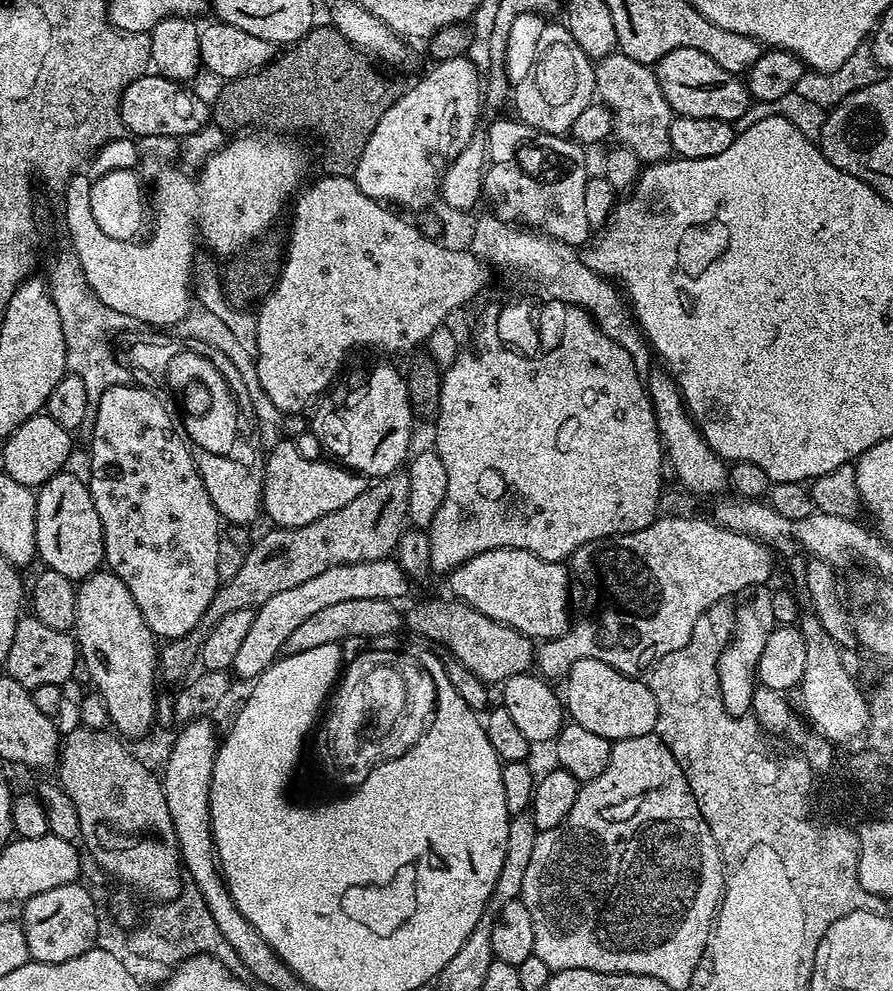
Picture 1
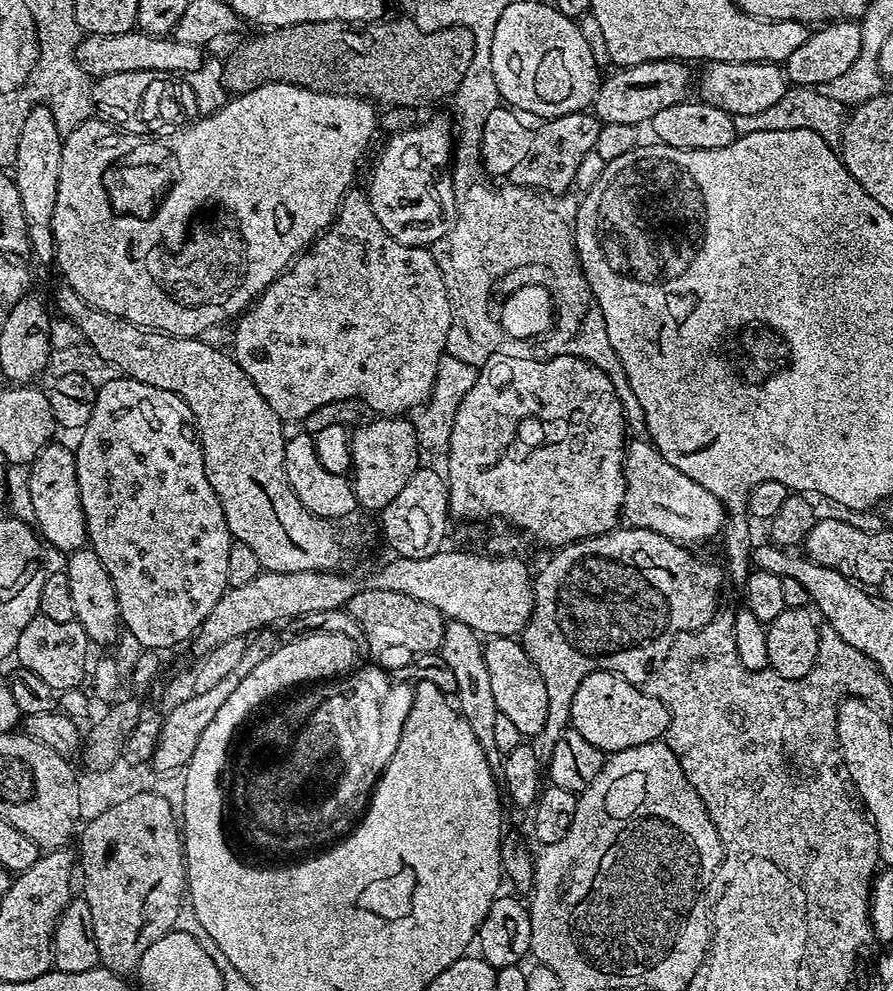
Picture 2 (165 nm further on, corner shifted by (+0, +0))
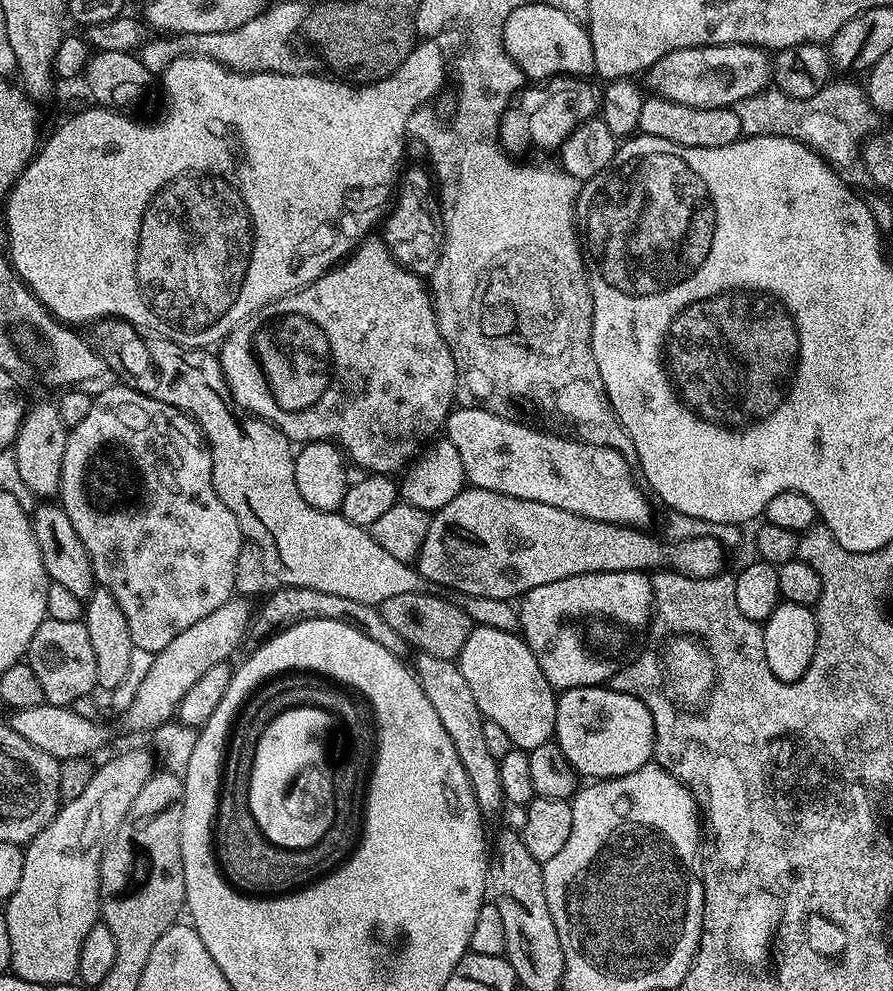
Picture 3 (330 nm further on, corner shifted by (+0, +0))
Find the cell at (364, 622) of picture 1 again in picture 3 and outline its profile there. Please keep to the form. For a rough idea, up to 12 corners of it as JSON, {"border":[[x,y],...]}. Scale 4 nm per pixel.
{"border":[[443,595],[378,607],[405,645],[456,660],[474,627]]}

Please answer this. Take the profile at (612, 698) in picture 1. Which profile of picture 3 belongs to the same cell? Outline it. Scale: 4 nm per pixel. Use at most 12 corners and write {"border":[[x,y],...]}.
{"border":[[614,686],[565,688],[554,739],[577,777],[653,759],[650,710]]}

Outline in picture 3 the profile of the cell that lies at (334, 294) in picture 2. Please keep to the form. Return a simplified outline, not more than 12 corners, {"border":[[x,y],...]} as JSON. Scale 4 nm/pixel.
{"border":[[365,238],[219,341],[241,408],[396,474],[445,427],[429,285]]}

